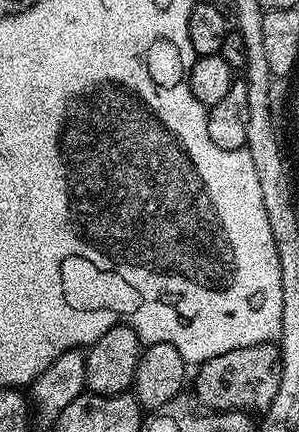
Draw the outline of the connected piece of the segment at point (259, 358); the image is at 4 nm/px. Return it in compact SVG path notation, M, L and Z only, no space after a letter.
M255 346L246 348L234 348L233 350L222 350L205 357L196 374L196 398L201 402L201 407L212 412L223 412L225 410L243 411L244 394L256 390L252 398L261 404L267 404L274 400L276 389L280 383L279 369L268 370L268 358Z

